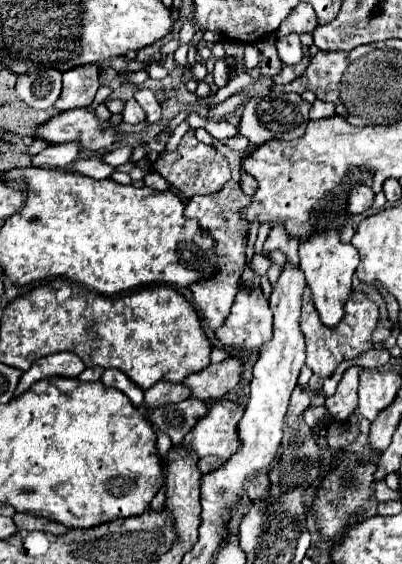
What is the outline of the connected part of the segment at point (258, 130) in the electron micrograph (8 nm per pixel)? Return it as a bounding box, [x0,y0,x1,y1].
[237,90,311,146]

